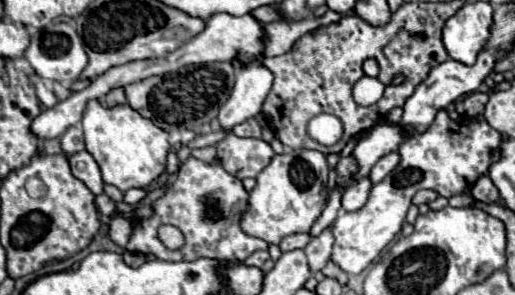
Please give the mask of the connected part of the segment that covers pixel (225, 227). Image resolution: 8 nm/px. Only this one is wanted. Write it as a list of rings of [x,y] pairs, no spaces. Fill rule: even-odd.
[[[190,157],[182,167],[174,181],[174,185],[154,203],[154,217],[140,219],[134,223],[130,241],[126,245],[132,253],[152,253],[162,261],[196,261],[196,259],[216,259],[216,261],[230,261],[242,263],[258,249],[268,249],[268,243],[256,237],[250,237],[242,231],[240,219],[248,205],[248,191],[244,189],[242,181],[220,167],[220,163],[206,165],[200,159]],[[162,223],[174,225],[184,235],[184,245],[176,251],[168,249],[160,237],[158,227]]]

